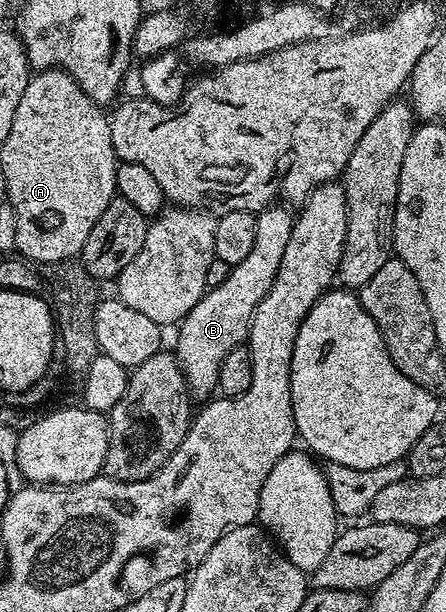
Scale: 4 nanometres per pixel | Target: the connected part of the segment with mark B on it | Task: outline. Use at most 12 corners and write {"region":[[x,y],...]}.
{"region":[[275,203],[229,279],[178,322],[173,352],[196,398],[246,342],[295,222]]}

